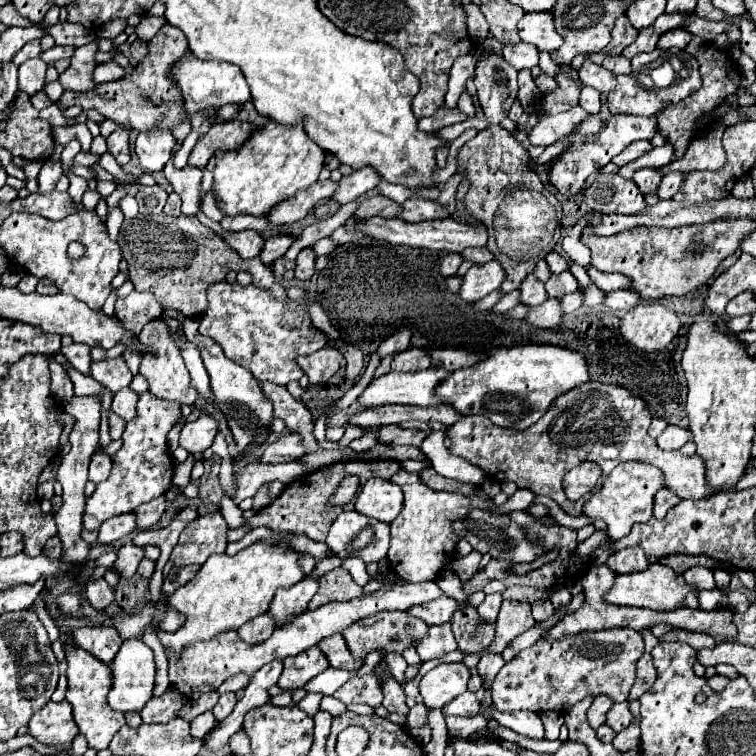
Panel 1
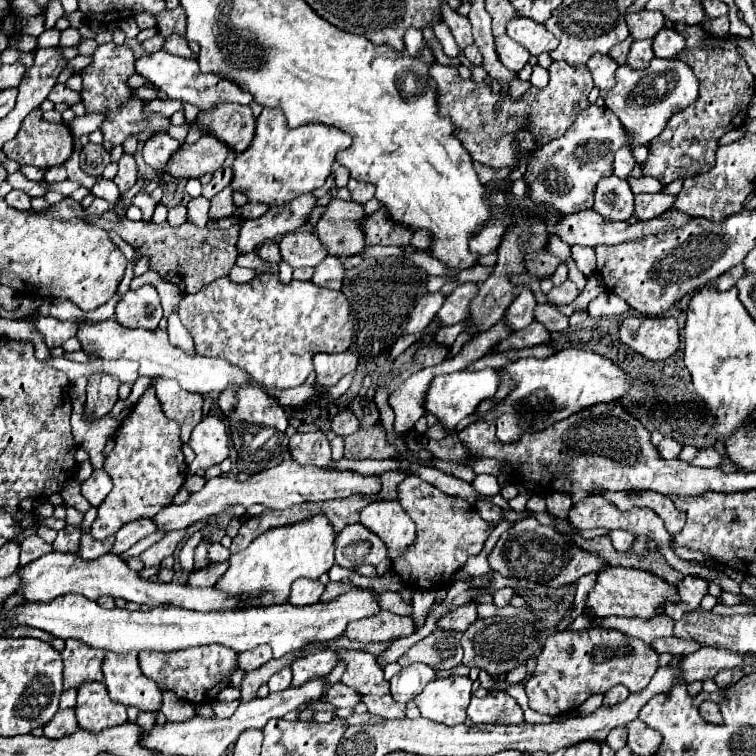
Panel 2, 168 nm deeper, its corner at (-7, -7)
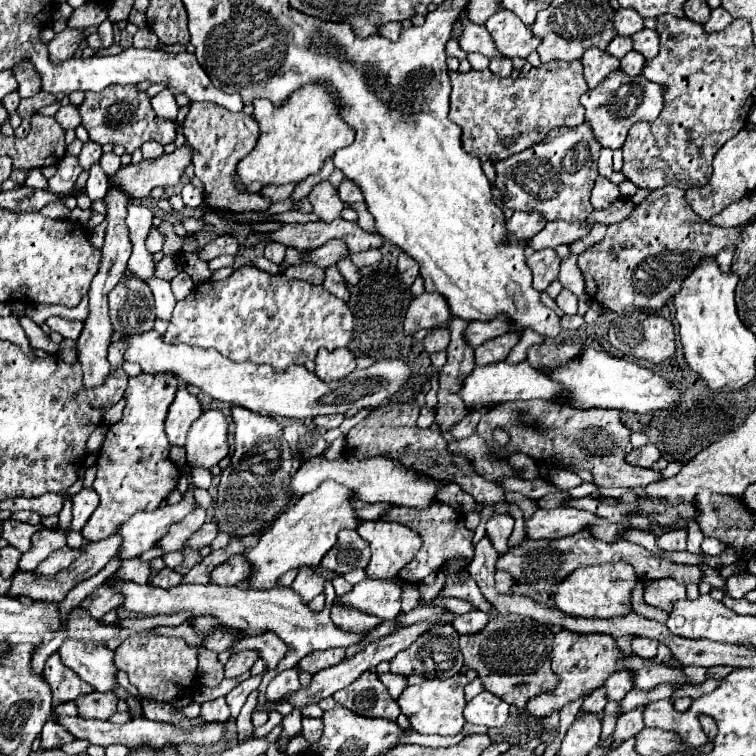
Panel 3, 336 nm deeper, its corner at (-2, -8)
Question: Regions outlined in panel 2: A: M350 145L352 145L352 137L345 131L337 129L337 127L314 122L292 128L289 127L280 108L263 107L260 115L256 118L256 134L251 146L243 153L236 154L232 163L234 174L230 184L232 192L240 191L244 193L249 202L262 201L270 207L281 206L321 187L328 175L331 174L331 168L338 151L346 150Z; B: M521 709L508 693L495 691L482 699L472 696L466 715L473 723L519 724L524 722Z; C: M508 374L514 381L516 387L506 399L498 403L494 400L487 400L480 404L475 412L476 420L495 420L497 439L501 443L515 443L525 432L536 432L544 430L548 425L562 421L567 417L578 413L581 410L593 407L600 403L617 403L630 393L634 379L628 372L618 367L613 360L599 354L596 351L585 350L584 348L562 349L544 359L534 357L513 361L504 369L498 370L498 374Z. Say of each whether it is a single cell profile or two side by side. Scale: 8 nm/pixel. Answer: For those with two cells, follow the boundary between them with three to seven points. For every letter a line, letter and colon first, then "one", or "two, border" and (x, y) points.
A: one
B: one
C: one

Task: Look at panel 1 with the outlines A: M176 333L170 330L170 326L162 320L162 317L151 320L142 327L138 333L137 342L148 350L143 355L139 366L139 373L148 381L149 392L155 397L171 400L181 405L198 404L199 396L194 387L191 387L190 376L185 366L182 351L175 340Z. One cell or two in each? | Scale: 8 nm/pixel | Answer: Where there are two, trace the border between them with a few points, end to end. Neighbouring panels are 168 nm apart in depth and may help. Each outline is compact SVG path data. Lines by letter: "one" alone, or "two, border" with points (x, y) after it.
A: one

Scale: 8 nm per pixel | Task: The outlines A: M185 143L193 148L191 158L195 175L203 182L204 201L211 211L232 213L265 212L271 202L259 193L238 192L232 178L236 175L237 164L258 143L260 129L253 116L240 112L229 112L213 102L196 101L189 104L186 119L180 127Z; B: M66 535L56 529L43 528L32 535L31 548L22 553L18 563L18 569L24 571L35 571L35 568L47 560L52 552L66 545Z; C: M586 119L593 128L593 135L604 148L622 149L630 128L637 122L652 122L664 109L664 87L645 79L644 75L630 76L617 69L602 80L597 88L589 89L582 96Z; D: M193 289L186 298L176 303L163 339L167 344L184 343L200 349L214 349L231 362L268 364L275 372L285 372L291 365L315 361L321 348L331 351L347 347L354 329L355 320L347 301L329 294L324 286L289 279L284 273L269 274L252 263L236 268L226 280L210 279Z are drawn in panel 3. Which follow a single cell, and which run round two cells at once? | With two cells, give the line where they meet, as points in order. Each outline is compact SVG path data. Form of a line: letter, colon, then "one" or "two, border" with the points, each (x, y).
A: one
B: one
C: one
D: one

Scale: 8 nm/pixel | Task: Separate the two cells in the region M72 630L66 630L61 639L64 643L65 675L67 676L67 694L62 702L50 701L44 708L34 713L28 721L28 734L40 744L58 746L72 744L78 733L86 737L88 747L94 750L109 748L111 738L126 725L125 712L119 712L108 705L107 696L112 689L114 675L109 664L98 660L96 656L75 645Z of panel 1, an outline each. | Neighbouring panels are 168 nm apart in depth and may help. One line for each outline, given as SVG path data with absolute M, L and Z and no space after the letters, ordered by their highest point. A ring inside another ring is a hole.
M66 630L61 639L64 643L65 675L67 676L66 699L72 704L72 717L78 726L78 732L86 737L88 747L94 750L104 750L109 748L111 738L114 734L126 725L125 712L119 712L108 705L107 696L112 689L114 675L109 664L98 660L96 656L86 652L75 645L72 630Z
M65 699L62 702L48 702L28 721L28 734L46 746L72 744L79 733L72 709L72 704Z

